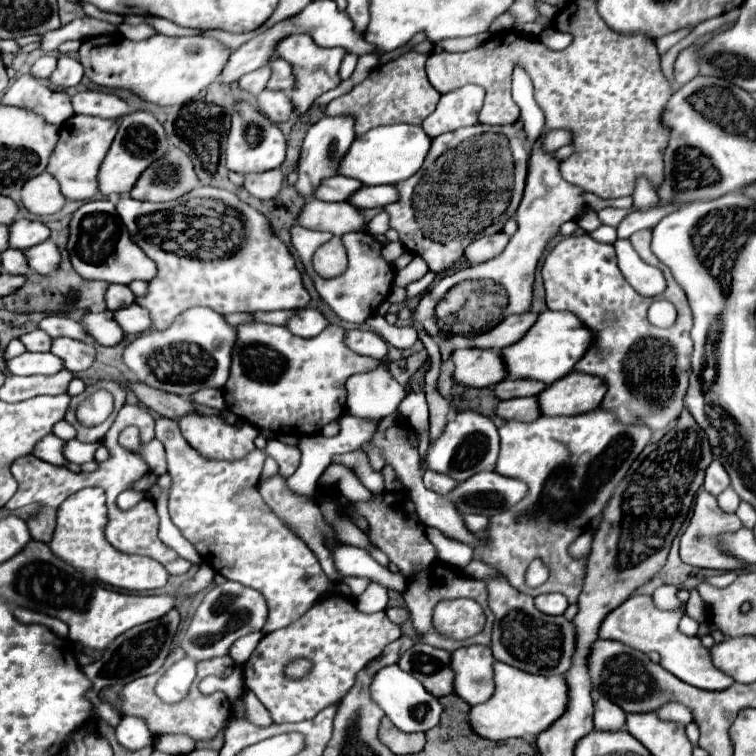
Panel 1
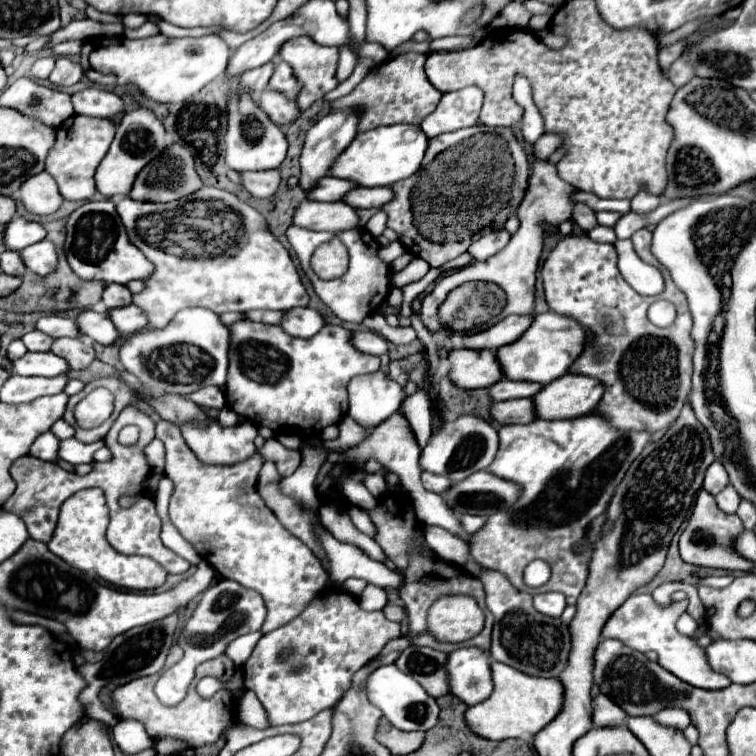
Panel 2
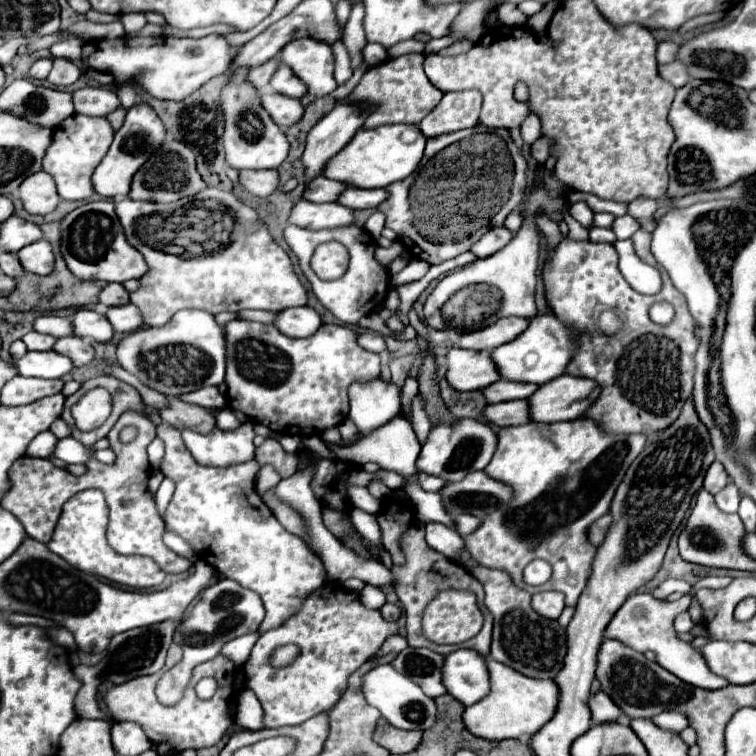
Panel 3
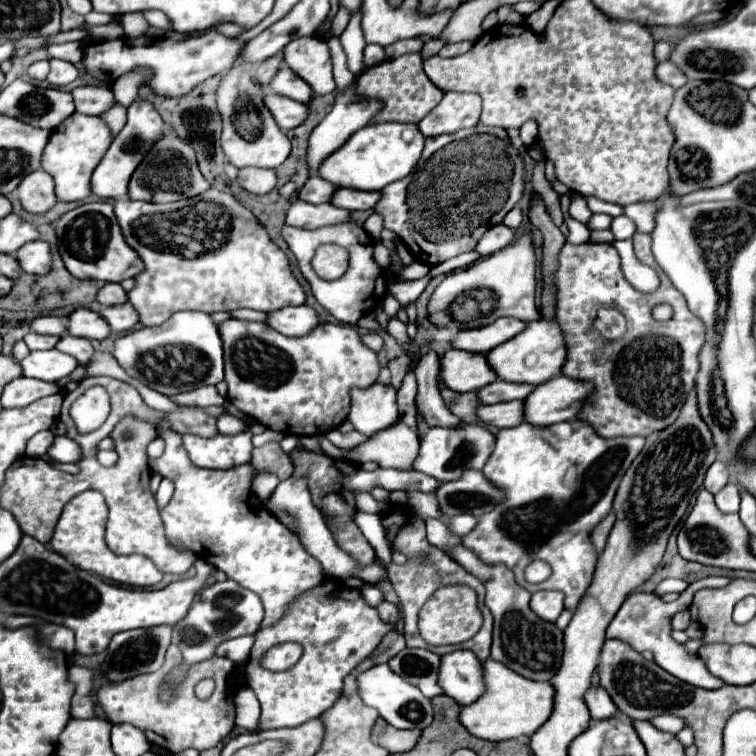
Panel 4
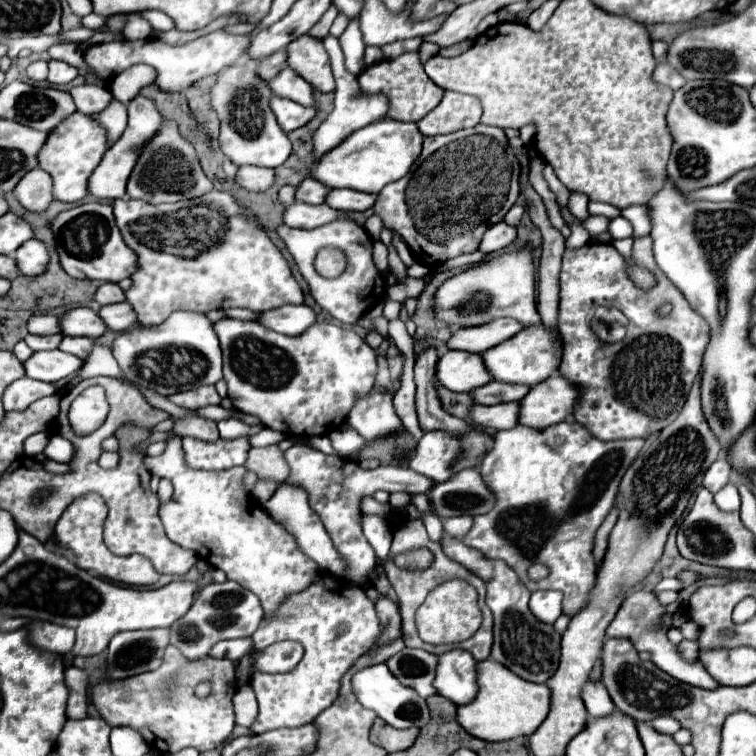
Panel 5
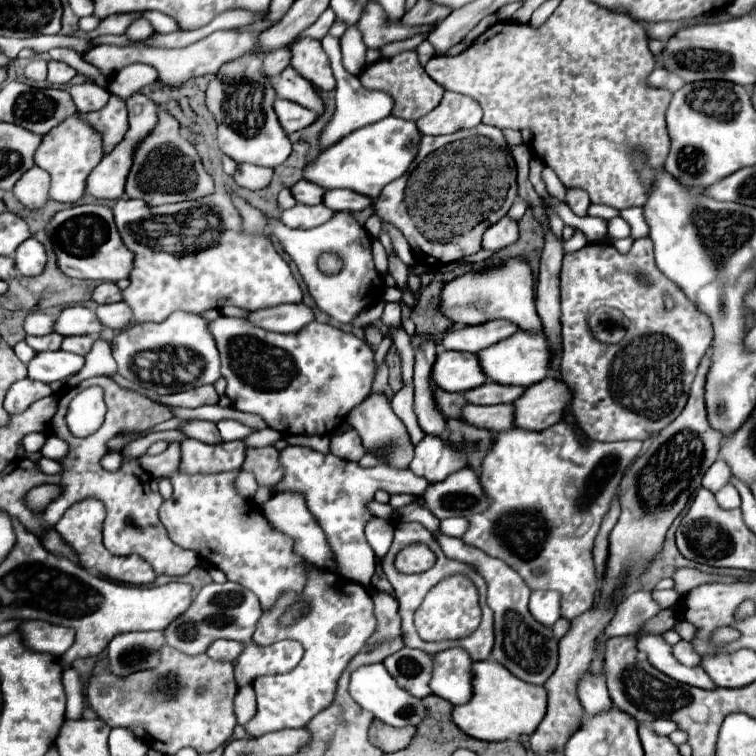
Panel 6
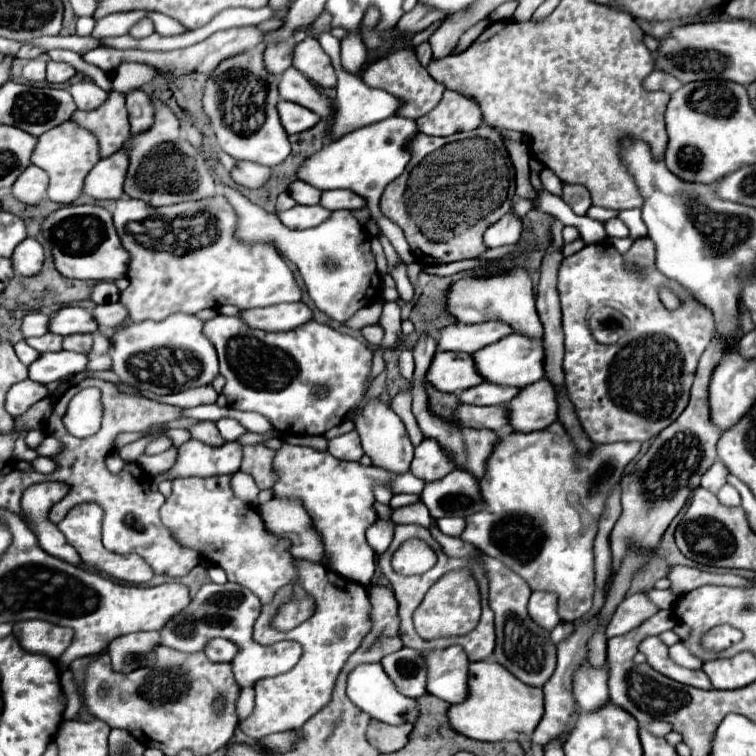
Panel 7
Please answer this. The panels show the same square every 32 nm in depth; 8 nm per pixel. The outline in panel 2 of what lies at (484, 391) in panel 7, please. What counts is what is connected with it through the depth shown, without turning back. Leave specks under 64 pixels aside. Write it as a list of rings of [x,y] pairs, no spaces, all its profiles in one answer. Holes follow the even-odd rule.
[[[502,378],[488,388],[488,396],[492,398],[492,402],[502,402],[502,400],[512,400],[512,398],[530,398],[540,388],[542,386],[534,382],[514,382],[514,380]]]

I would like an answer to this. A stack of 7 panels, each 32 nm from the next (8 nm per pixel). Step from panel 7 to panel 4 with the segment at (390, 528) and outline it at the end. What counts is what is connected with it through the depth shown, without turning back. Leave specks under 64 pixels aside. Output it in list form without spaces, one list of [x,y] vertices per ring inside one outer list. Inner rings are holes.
[[[356,512],[356,524],[362,530],[362,534],[366,536],[366,540],[370,542],[370,546],[374,548],[378,560],[382,564],[388,564],[390,558],[390,546],[388,546],[388,538],[386,538],[386,528],[382,524],[382,516],[372,516],[366,512]]]

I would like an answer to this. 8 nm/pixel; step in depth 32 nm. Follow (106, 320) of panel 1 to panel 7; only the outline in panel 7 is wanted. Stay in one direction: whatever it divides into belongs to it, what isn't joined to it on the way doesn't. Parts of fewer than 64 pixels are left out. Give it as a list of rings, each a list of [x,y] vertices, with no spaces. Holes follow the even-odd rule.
[[[62,306],[48,322],[48,330],[52,334],[68,336],[78,332],[96,332],[98,324],[94,322],[90,310],[80,306]]]

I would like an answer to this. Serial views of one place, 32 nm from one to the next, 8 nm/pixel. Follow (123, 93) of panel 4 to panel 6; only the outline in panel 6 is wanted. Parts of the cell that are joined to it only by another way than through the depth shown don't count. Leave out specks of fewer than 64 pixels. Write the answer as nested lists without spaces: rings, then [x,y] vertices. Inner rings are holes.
[[[130,64],[114,76],[114,84],[110,84],[108,90],[126,100],[128,94],[138,92],[142,86],[154,82],[156,76],[158,72],[148,64]]]

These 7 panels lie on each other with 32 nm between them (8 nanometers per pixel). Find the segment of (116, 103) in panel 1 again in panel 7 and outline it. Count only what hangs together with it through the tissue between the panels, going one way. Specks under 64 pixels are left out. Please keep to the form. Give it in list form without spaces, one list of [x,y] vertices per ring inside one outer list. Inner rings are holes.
[[[94,82],[72,84],[68,92],[72,94],[78,110],[94,110],[108,98],[108,94],[102,88],[98,88]]]

